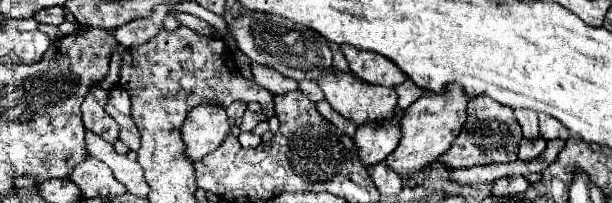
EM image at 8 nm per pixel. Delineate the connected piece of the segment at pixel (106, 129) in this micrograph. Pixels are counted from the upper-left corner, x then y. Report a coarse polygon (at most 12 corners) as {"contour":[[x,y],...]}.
{"contour":[[91,87],[83,101],[83,125],[115,143],[119,127],[105,115],[109,91]]}

